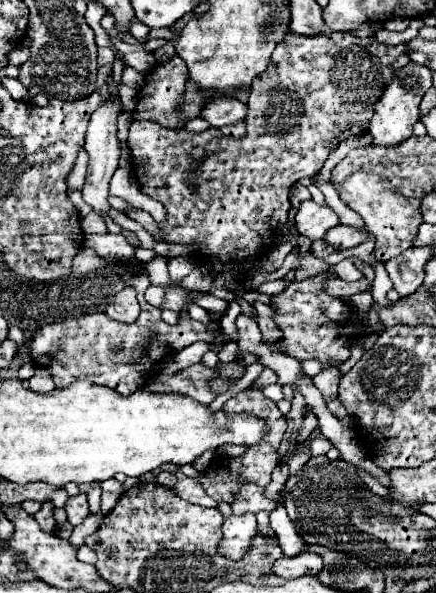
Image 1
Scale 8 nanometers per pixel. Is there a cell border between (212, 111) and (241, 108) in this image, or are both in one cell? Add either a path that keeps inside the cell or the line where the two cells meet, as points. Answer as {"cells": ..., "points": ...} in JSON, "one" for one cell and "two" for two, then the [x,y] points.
{"cells":"one","points":[[228,105]]}

